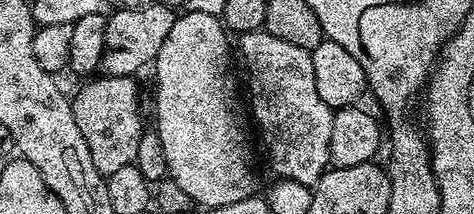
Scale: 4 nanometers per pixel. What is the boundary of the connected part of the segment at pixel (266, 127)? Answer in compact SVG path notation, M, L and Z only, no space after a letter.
M259 30L239 35L236 52L242 55L246 84L250 87L248 112L257 135L258 132L262 135L262 148L270 159L274 176L307 186L317 184L330 164L335 109L328 107L316 90L316 74L312 71L309 51Z

